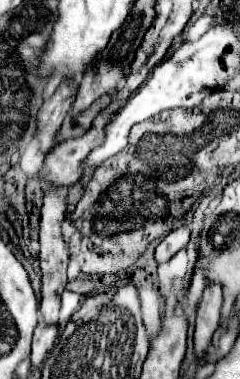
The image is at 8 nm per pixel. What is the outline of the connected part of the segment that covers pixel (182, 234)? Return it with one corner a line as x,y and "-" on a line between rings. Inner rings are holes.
186,227
176,229
170,235
166,235
160,241
160,245
156,247
156,253
154,253
156,263
166,263
168,259
172,259
180,249
184,249
188,245
188,239
190,239
190,231

